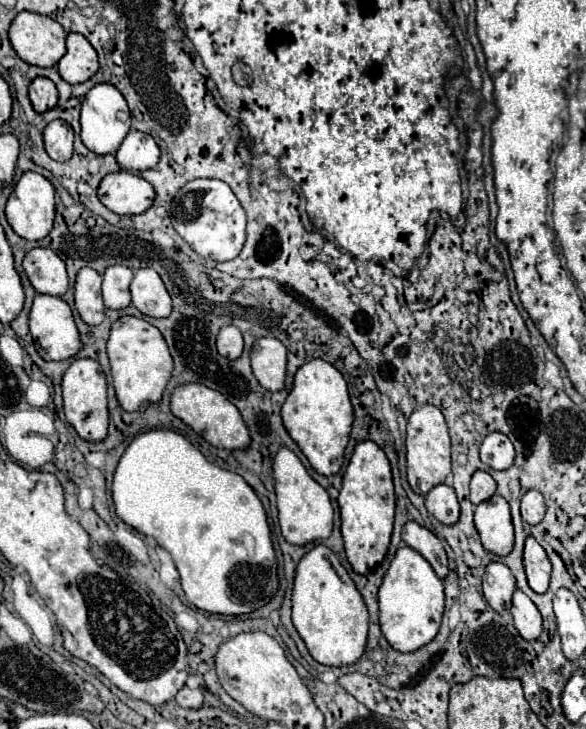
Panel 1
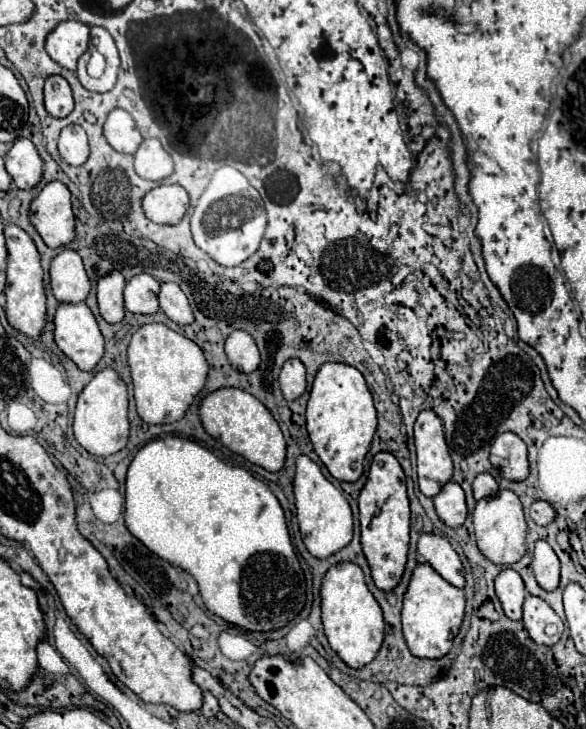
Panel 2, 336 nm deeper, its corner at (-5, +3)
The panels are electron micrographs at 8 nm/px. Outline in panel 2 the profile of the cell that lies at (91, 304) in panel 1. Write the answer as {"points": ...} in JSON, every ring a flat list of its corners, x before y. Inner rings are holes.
{"points":[[112,271,104,275,98,281,98,305,100,305,100,315,108,323,118,323,124,317,124,291,126,279,120,275,120,271]]}

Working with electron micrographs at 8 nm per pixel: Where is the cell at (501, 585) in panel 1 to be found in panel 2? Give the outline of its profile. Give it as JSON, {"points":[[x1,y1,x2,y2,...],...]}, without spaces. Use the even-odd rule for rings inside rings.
{"points":[[504,569,496,577,494,583,496,583,496,595,502,603,506,617,510,617,512,621,520,621,522,619,522,603,526,597,522,577,514,569]]}

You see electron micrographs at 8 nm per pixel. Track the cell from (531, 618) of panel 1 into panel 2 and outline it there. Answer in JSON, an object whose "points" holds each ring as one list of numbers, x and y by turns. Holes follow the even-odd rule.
{"points":[[528,595,524,601,524,625,538,645,556,645,562,635,562,619,540,597]]}

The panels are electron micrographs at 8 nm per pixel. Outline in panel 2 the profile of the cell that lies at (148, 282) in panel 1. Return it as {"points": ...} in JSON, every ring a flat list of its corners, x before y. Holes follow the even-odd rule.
{"points":[[162,283,158,299,160,309,168,315,170,321,178,325,190,325,194,321,194,315,190,313,190,303,176,283]]}

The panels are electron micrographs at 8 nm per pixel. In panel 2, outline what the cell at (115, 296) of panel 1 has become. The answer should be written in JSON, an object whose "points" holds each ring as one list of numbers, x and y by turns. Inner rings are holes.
{"points":[[146,273,132,277,124,289,124,303,130,313,136,315,154,315,158,307,160,283]]}

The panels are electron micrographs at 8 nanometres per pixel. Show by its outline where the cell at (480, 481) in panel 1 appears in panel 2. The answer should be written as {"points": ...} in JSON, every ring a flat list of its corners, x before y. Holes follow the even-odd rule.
{"points":[[480,473,474,479,474,499,484,499,484,497,492,497,494,493,498,493,498,483,490,473]]}

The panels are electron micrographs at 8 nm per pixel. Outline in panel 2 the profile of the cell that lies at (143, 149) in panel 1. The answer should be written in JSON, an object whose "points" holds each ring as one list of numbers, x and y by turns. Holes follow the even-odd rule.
{"points":[[158,139,142,141,142,145,134,153,134,159,136,159,134,163,136,173,150,181,162,181,174,171,172,157,164,151]]}

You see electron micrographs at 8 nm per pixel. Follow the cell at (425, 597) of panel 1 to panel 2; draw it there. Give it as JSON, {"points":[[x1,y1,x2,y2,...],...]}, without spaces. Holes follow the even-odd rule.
{"points":[[418,563,404,595,402,609,402,631,410,653,426,659,440,659,448,655,464,619,464,605,466,597,462,589,444,581,428,563]]}

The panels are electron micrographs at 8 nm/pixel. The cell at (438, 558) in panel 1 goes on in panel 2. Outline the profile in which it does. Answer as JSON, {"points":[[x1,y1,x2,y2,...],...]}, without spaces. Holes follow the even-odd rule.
{"points":[[422,533,418,539,418,553,448,583,452,583,458,589,464,587,466,579,464,579,462,561,446,537,436,535,436,533]]}

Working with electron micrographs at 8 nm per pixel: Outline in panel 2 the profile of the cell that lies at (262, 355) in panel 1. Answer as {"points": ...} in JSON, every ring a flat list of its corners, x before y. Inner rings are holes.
{"points":[[288,359,280,371,278,381,286,401,296,401,306,391,306,367,300,359]]}

